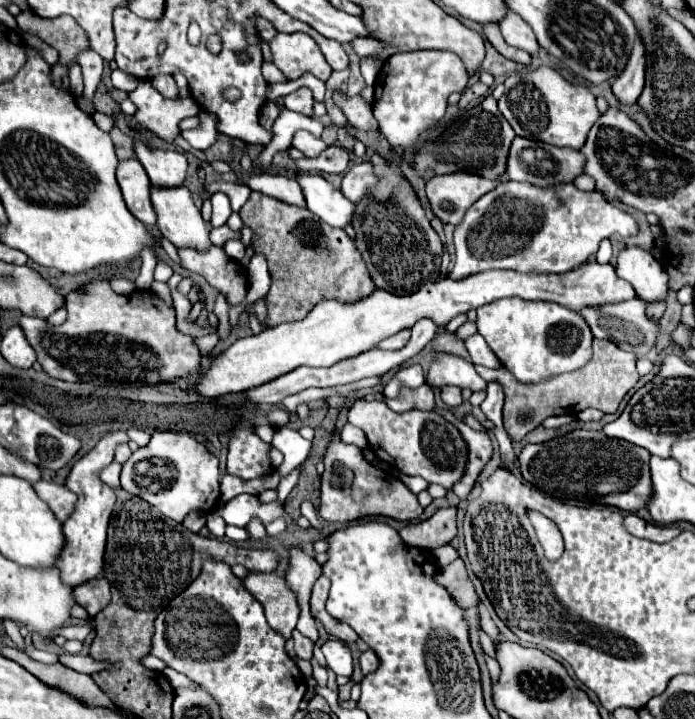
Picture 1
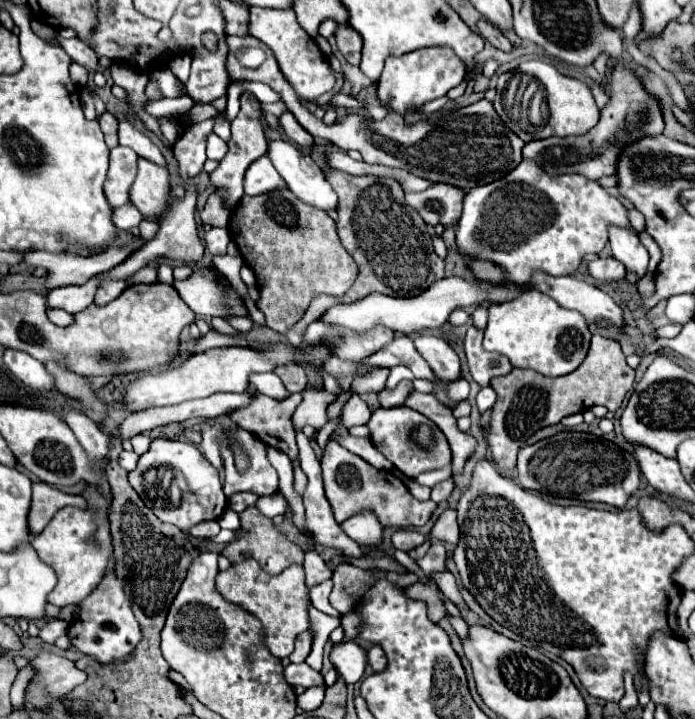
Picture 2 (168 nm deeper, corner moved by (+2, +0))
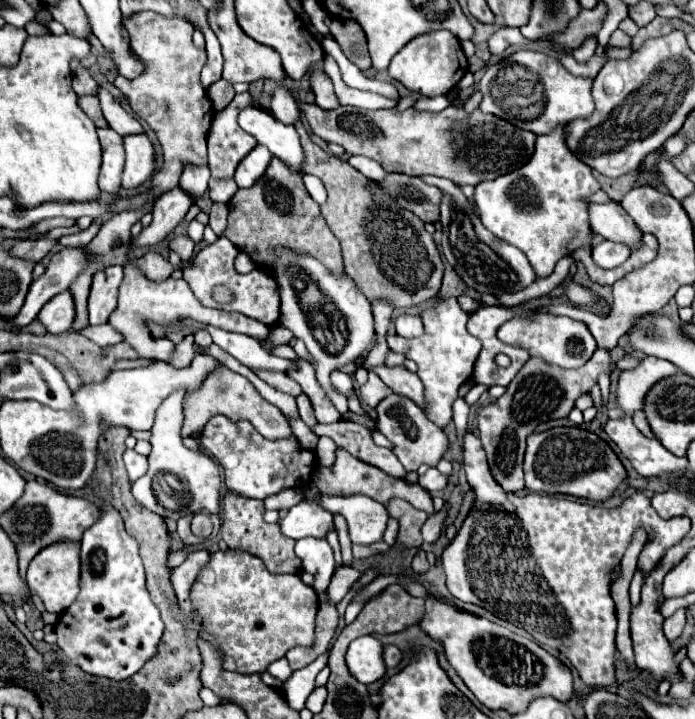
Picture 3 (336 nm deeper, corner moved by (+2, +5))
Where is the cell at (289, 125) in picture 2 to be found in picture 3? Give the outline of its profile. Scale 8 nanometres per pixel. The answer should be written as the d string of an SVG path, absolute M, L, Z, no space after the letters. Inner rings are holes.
M277 86L271 96L271 112L283 124L293 124L299 118L299 108L293 94L287 88Z

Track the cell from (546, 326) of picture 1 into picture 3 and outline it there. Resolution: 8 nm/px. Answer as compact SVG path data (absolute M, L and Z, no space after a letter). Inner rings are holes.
M535 310L533 316L527 318L513 318L509 322L505 322L499 332L497 338L505 344L513 344L513 346L521 346L525 348L531 356L541 356L545 362L561 366L561 368L577 368L583 366L593 352L597 350L595 338L591 336L591 332L587 330L585 324L575 322L571 318L565 316L553 316L553 314L543 314L541 310Z

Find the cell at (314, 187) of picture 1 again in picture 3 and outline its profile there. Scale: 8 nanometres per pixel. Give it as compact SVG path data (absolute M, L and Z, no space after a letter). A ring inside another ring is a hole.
M251 104L241 110L239 126L245 132L253 134L259 144L267 146L273 156L289 164L293 172L301 172L305 156L293 126L281 124L277 118L269 114L269 110L263 110L257 104Z

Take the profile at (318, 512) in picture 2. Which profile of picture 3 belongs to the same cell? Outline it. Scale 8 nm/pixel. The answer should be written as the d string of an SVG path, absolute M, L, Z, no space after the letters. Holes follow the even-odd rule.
M313 484L305 486L303 494L305 498L287 510L283 520L279 520L281 532L293 540L305 536L325 538L325 534L333 528L333 514L319 506L319 490Z

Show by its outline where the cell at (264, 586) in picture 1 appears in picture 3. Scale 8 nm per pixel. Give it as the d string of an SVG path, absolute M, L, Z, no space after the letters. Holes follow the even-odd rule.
M217 550L217 552L213 552L207 566L199 572L197 580L191 586L191 602L193 602L195 610L197 610L197 614L201 616L201 626L203 626L201 628L201 638L205 642L213 644L213 648L217 648L221 652L225 670L239 672L239 674L259 674L259 672L265 672L271 662L283 658L287 650L291 650L295 646L313 646L315 644L315 614L317 614L317 608L319 608L319 600L317 600L315 590L311 586L307 586L297 574L271 574L271 572L267 572L265 564L257 556L253 556L249 552L243 552L243 550L225 550L225 552Z

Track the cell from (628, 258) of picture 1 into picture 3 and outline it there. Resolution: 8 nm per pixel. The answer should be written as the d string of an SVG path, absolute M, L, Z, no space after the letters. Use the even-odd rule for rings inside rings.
M619 202L589 204L589 226L593 228L593 234L605 240L623 242L631 250L641 246L641 232Z

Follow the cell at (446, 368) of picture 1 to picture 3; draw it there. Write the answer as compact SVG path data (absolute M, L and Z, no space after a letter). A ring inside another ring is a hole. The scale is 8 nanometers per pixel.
M401 314L397 316L395 320L395 328L397 328L397 334L399 336L421 336L423 334L423 324L417 316L411 316L411 314Z

